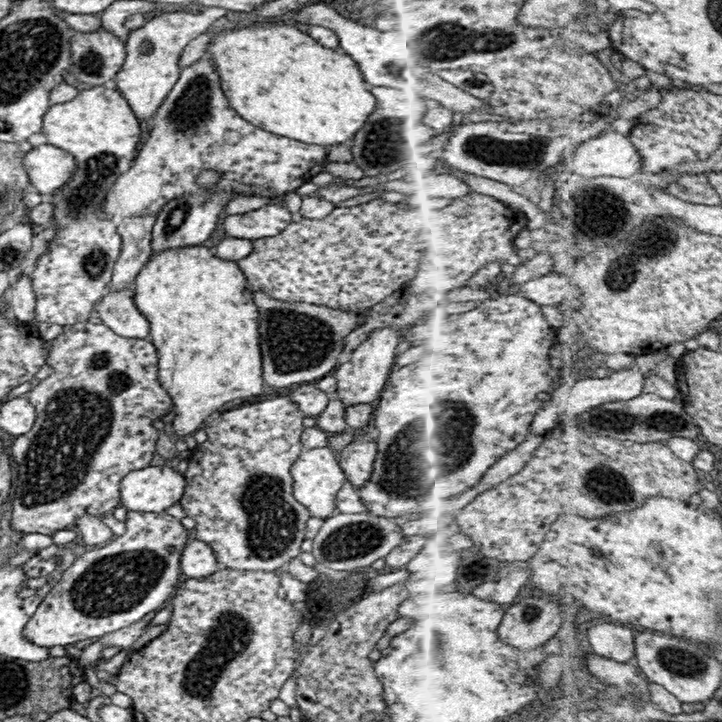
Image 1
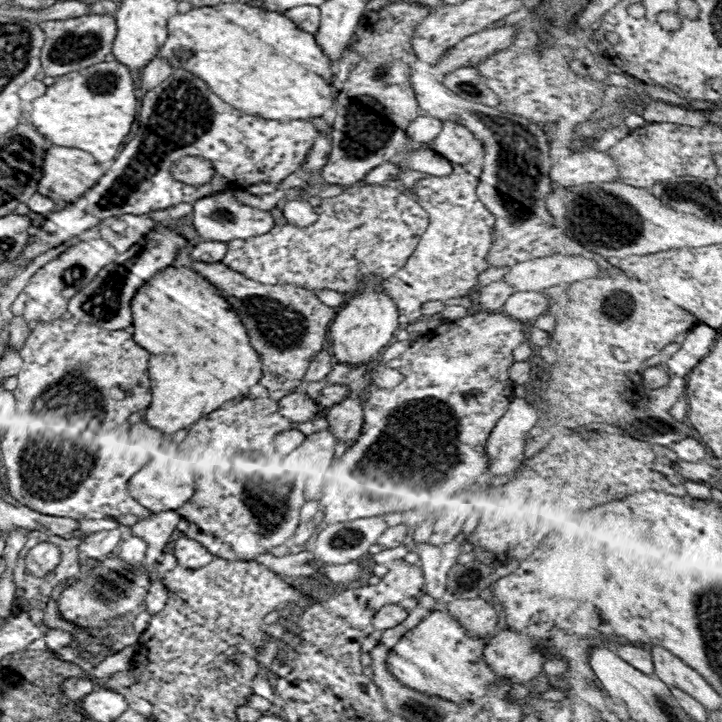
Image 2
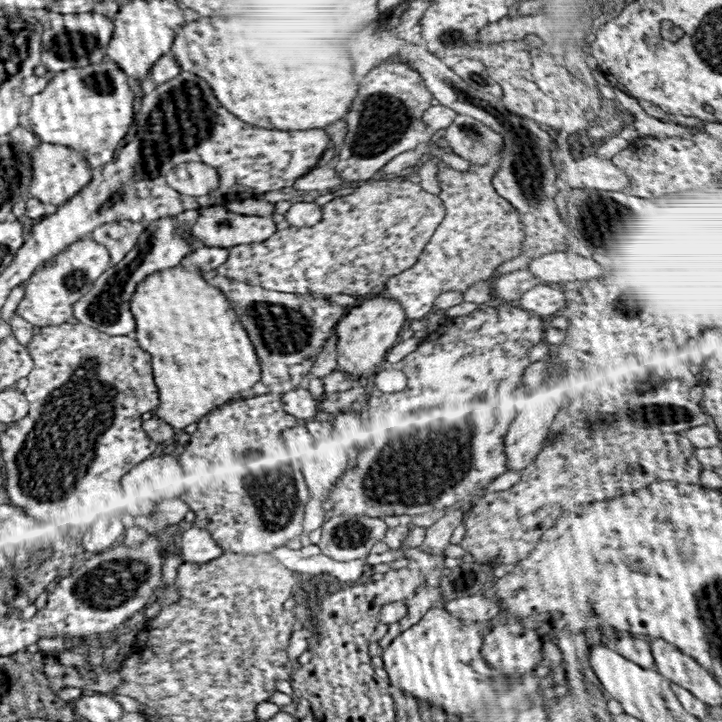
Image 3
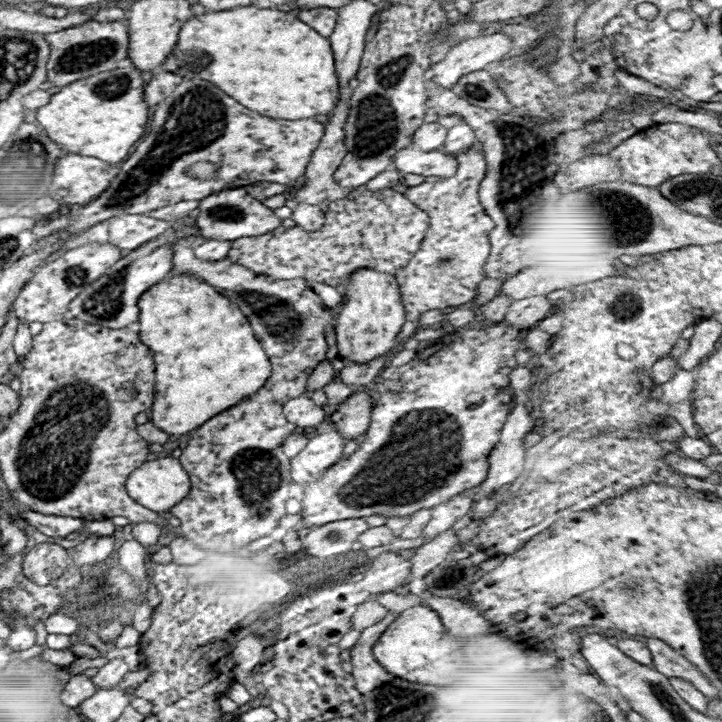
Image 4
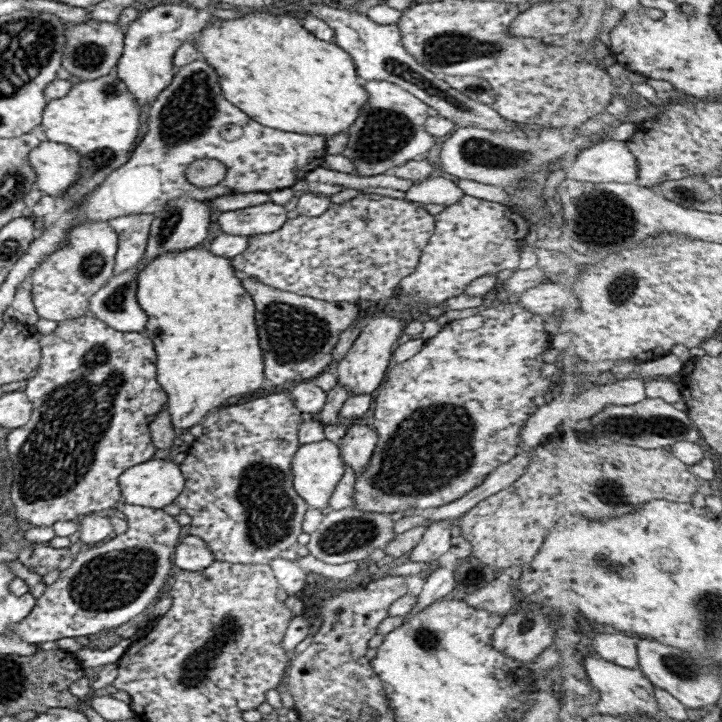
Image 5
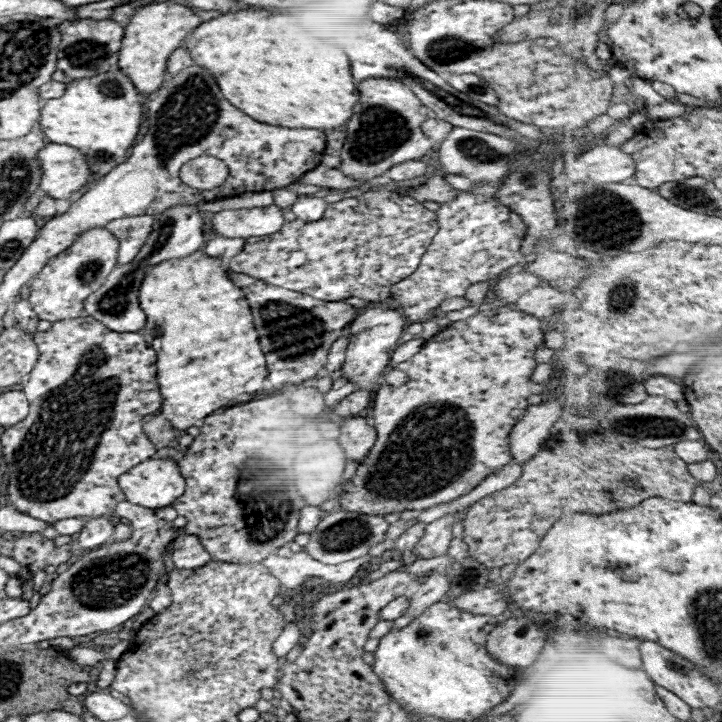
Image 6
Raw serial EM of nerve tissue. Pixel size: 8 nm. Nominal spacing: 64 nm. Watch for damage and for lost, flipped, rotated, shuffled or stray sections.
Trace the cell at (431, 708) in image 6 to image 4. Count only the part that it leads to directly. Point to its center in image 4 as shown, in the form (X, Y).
(413, 647)

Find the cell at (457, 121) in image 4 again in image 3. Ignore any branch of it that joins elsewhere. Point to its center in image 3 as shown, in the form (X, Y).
(476, 143)

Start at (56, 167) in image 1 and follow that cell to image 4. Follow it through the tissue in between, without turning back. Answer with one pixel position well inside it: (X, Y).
(78, 180)

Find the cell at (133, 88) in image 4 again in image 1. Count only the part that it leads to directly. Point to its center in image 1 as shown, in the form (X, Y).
(100, 130)

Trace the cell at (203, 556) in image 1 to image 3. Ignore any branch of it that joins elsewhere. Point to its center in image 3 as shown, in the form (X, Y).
(195, 546)

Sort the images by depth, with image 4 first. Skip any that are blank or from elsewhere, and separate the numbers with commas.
4, 2, 3, 6, 5, 1

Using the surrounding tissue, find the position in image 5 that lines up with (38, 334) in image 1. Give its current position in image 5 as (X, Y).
(37, 328)

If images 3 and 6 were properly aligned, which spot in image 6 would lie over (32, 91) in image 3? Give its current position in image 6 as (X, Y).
(45, 97)

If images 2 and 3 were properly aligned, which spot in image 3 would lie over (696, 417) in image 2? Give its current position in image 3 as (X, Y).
(714, 406)

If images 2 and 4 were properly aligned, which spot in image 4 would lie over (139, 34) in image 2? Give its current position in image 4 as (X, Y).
(154, 42)

